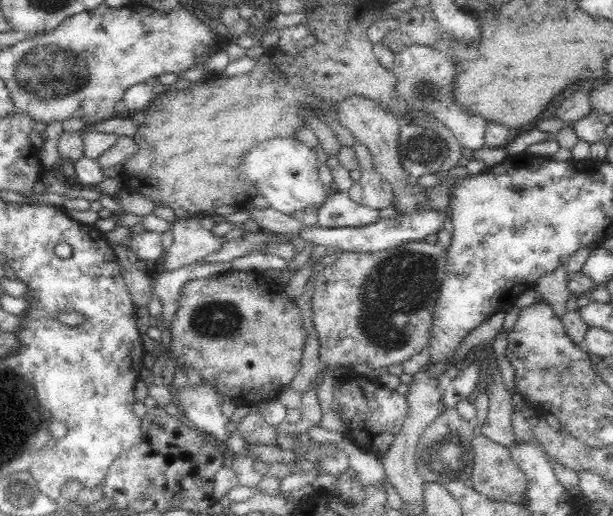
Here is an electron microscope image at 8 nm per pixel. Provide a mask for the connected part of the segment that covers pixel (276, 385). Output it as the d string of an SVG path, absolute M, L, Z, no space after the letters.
M230 270L210 278L204 277L188 280L188 282L184 282L180 288L176 300L176 312L170 324L172 339L170 348L173 355L178 357L178 362L181 365L186 364L186 366L192 366L192 368L202 376L203 380L214 386L216 390L244 404L256 404L269 400L274 394L288 387L292 380L296 378L301 368L300 360L302 358L304 340L306 340L306 331L304 331L302 327L300 309L296 307L296 304L292 306L270 306L270 304L262 302L262 296L266 296L266 294L270 294L270 286L268 286L266 280L260 276L260 272Z

